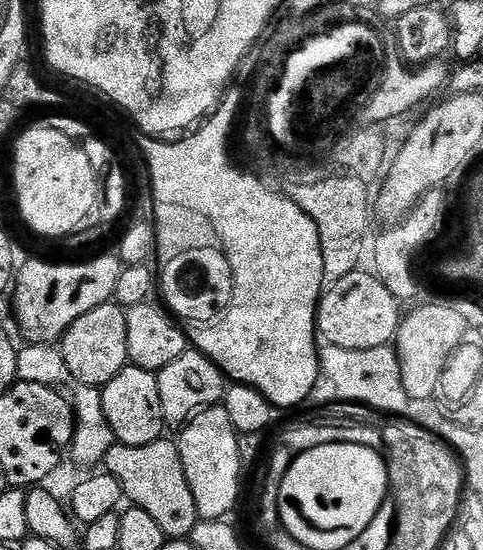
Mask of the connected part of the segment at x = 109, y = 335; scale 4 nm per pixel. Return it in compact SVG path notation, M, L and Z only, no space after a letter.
M107 303L88 311L88 315L80 315L63 335L60 348L70 376L78 385L101 387L112 383L130 360L126 310L117 303Z

